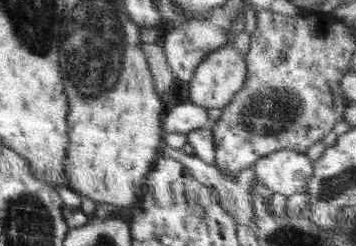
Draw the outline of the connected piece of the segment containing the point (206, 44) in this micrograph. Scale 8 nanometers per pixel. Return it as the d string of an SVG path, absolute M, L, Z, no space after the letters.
M193 19L168 28L160 44L174 78L189 82L197 65L227 44L227 34L224 28Z

